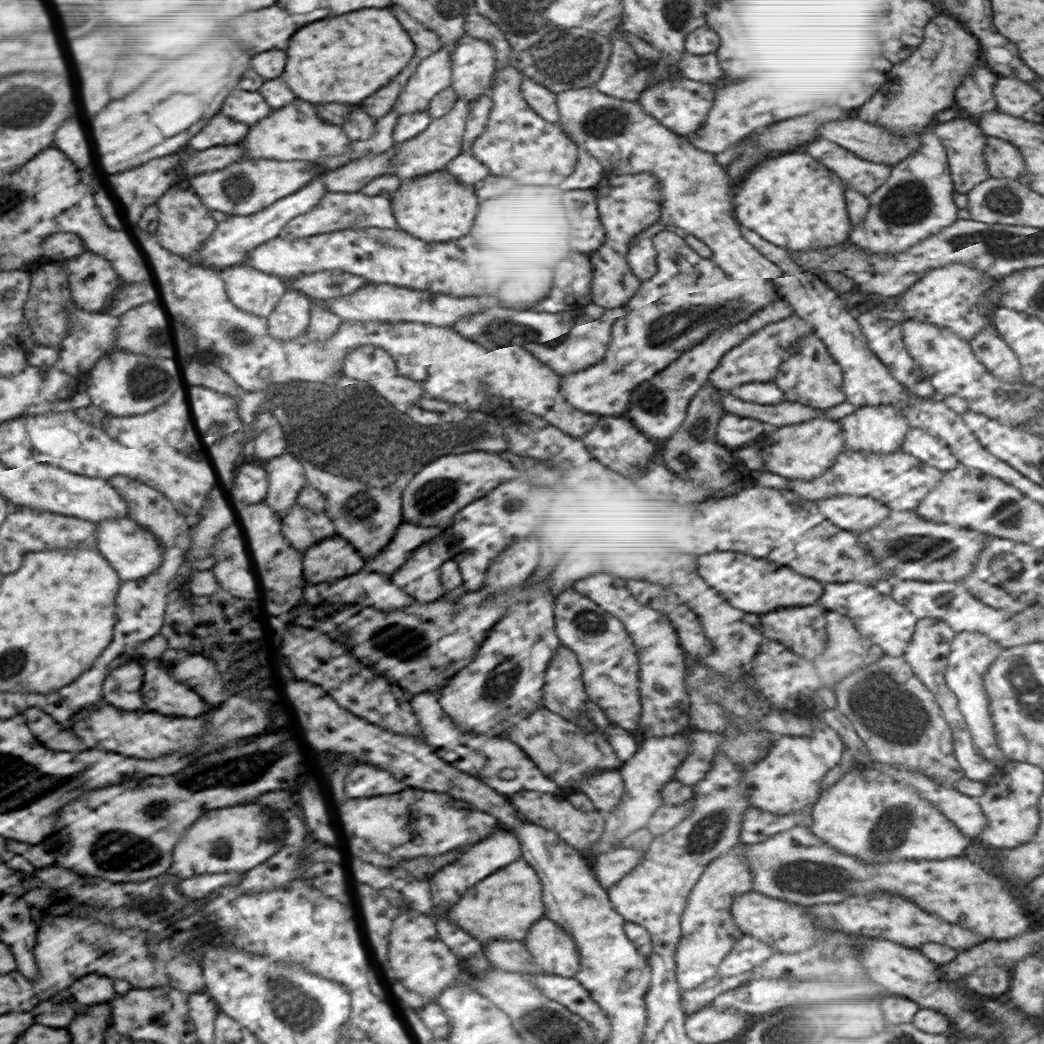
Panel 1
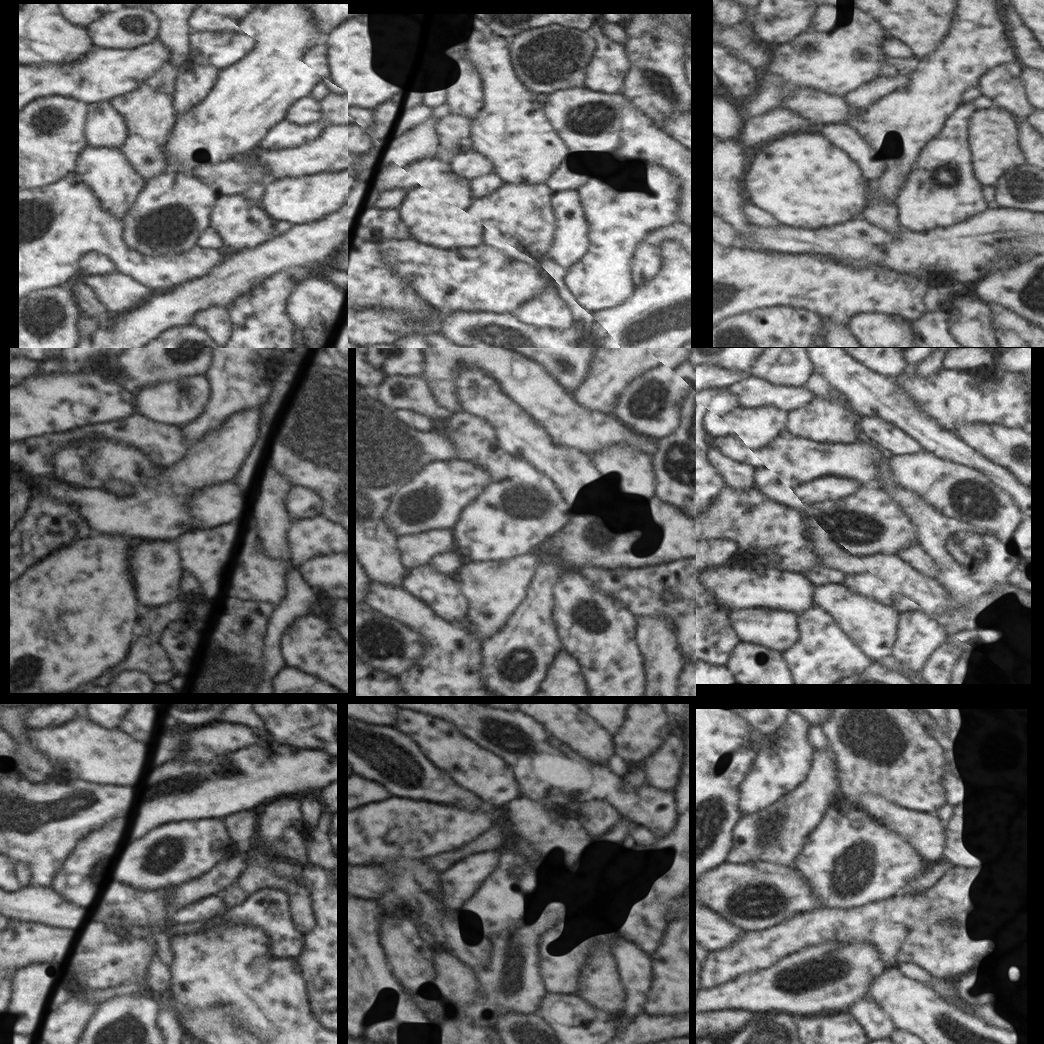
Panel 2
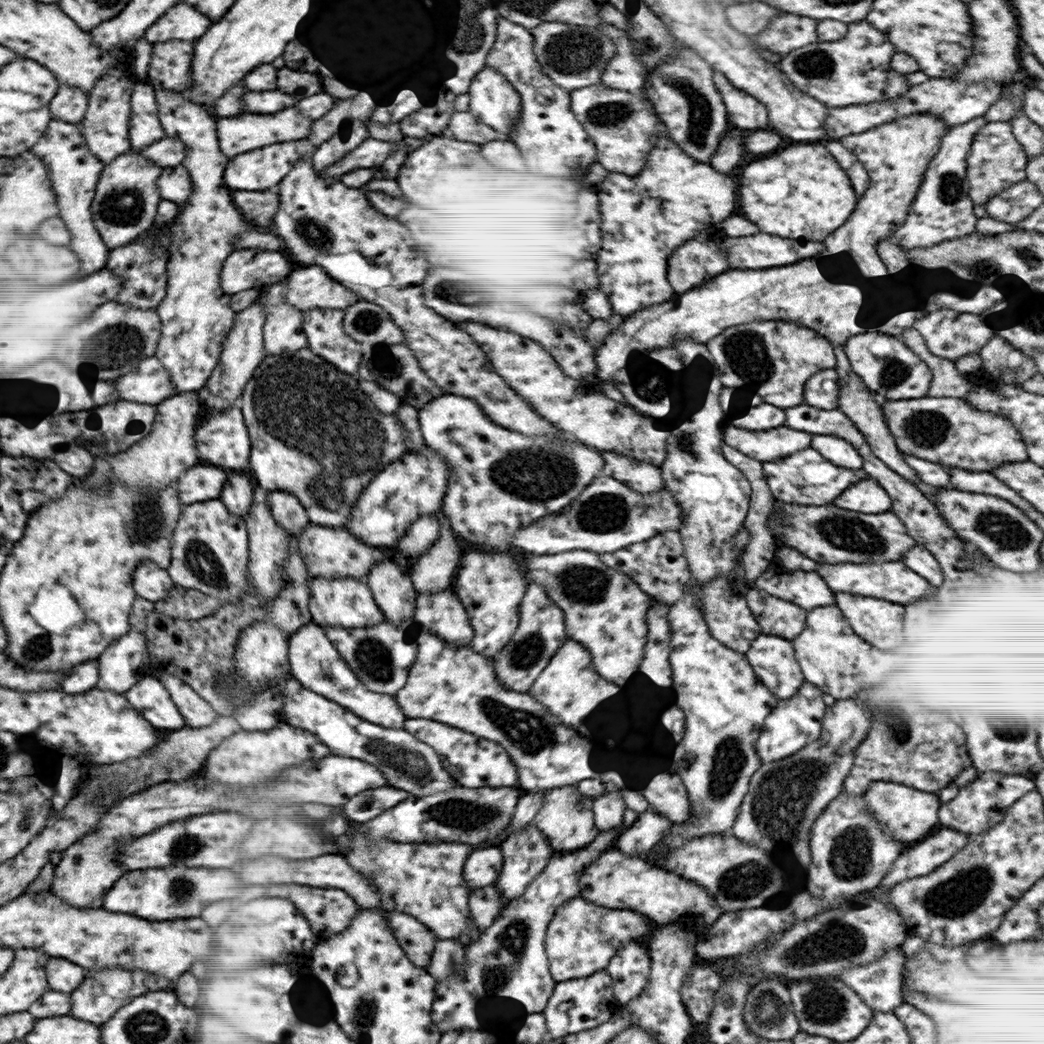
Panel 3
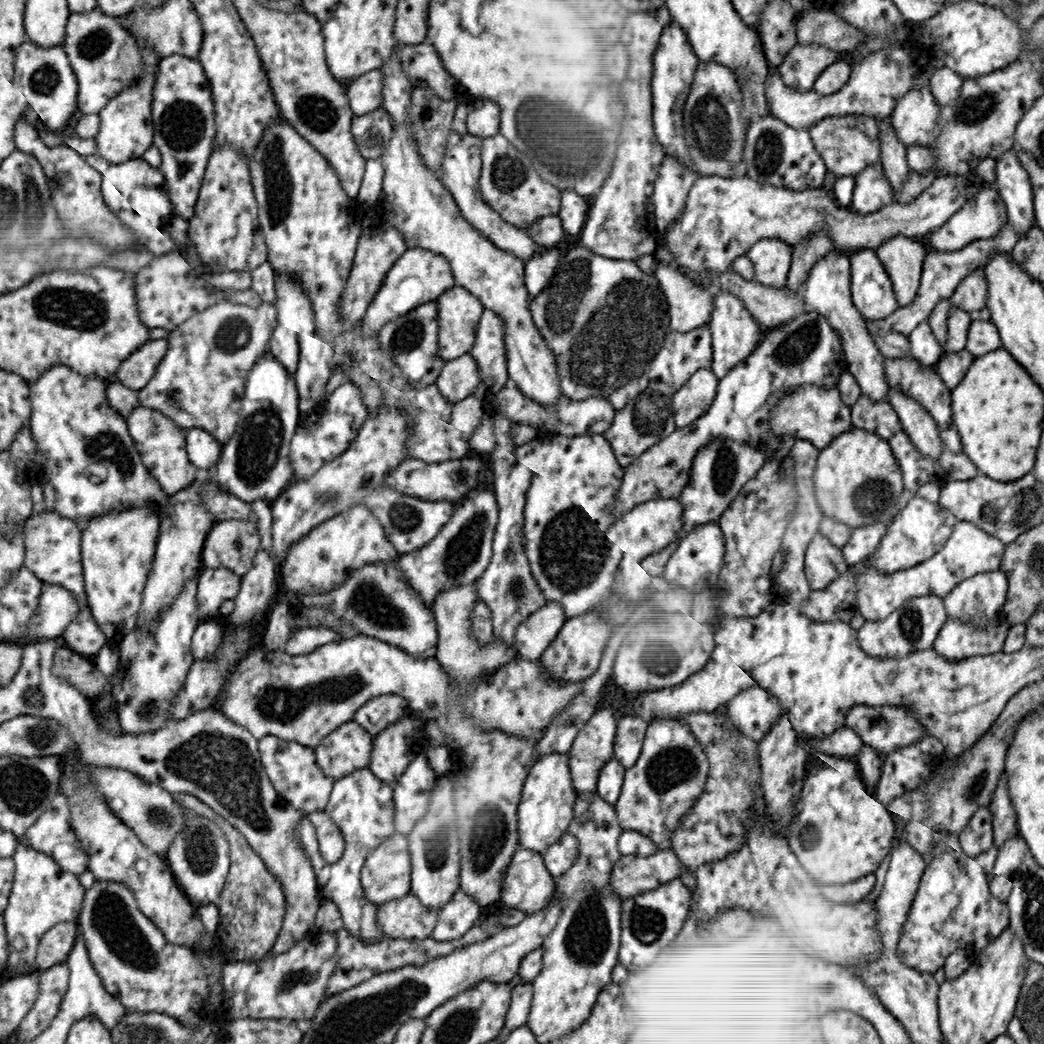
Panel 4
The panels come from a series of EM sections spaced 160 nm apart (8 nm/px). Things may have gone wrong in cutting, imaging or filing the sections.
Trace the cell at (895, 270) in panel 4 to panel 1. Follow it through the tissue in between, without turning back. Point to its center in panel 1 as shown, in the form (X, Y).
(295, 133)

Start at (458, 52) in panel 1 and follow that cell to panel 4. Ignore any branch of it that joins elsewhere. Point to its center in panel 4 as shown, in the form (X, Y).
(919, 531)

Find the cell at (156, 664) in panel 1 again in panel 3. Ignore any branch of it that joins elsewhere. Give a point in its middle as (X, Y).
(151, 697)

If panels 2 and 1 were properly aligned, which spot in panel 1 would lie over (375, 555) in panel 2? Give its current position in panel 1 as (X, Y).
(373, 555)

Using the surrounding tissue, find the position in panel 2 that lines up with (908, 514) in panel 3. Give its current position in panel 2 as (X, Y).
(888, 495)

